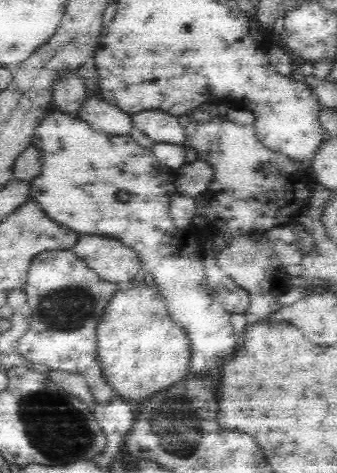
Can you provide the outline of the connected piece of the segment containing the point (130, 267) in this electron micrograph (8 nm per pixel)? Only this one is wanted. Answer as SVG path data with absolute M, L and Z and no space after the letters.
M80 235L70 249L103 281L121 285L134 279L141 268L138 254L124 243L101 235Z

